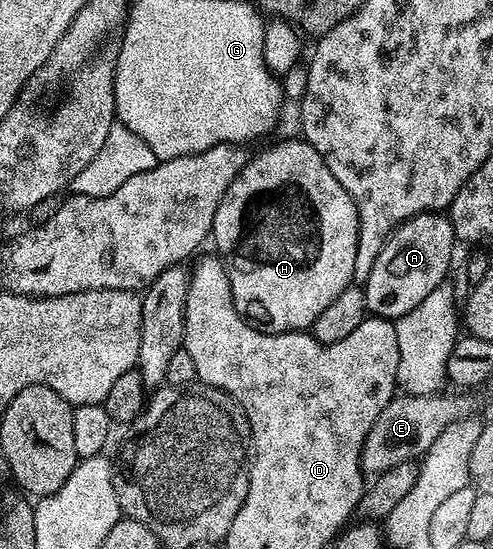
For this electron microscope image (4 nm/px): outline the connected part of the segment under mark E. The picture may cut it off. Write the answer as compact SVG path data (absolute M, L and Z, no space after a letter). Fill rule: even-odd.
M406 394L395 396L376 416L376 424L368 432L362 449L362 472L377 476L389 472L398 464L414 462L426 454L430 446L459 417L458 406L450 398L438 394Z

